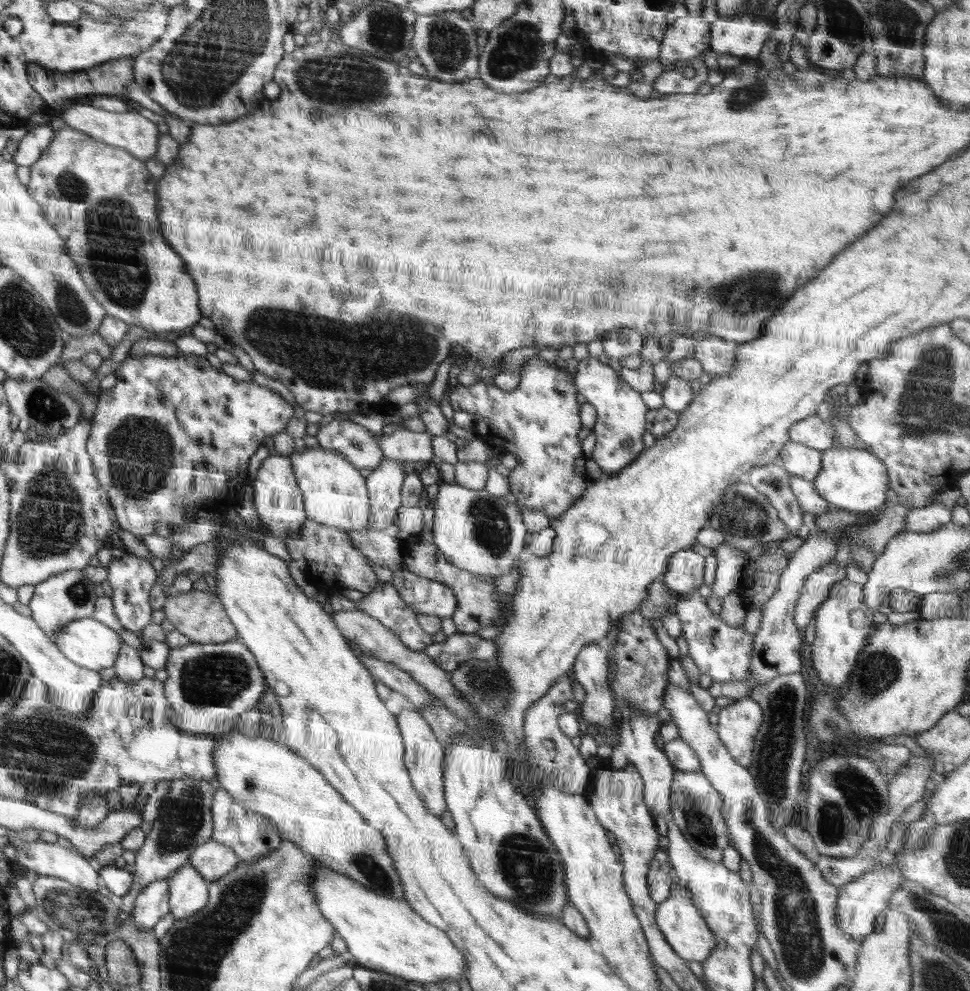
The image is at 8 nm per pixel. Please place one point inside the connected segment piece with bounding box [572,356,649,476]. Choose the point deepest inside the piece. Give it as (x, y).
(620, 410)

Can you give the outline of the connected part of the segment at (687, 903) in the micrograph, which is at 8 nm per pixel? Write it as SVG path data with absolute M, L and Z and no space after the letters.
M673 889L671 895L664 902L657 904L655 921L668 944L685 962L702 963L704 960L708 960L710 953L714 951L715 936L700 914L698 907L692 904L691 895L685 889Z

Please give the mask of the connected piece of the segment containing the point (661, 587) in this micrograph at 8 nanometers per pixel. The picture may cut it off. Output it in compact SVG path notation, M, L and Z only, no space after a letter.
M662 578L654 579L648 587L646 598L641 602L638 611L646 621L661 620L669 610L675 611L677 599Z

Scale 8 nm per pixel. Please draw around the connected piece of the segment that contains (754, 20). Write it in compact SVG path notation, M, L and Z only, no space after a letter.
M745 3L742 16L720 17L711 24L710 28L710 52L716 56L720 54L732 54L732 56L752 56L756 58L760 54L762 44L766 42L766 36L772 34L772 25L776 25L775 18L768 20L764 4L758 6L758 14L750 14L751 4Z

